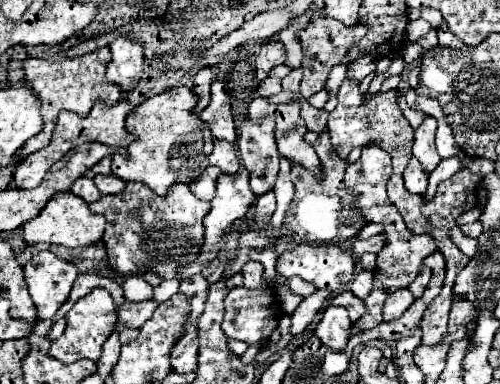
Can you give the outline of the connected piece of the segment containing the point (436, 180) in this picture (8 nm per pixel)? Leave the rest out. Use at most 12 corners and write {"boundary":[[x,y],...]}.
{"boundary":[[460,156],[444,158],[430,174],[426,194],[434,196],[442,180],[462,168]]}

